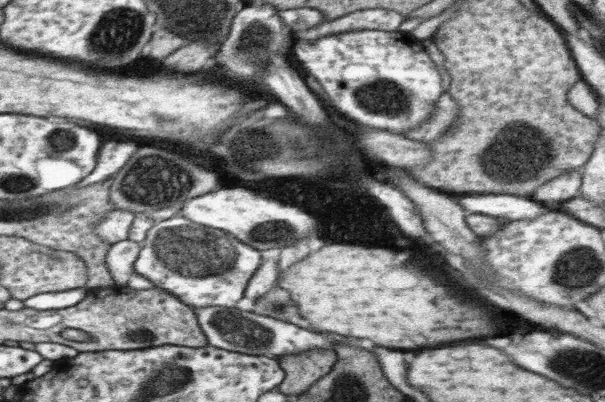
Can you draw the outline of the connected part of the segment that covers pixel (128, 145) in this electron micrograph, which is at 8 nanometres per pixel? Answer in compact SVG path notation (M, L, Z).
M116 140L106 142L102 146L97 168L84 181L79 182L77 187L85 187L112 178L128 164L128 161L136 154L136 150L138 150L136 142L116 142Z

